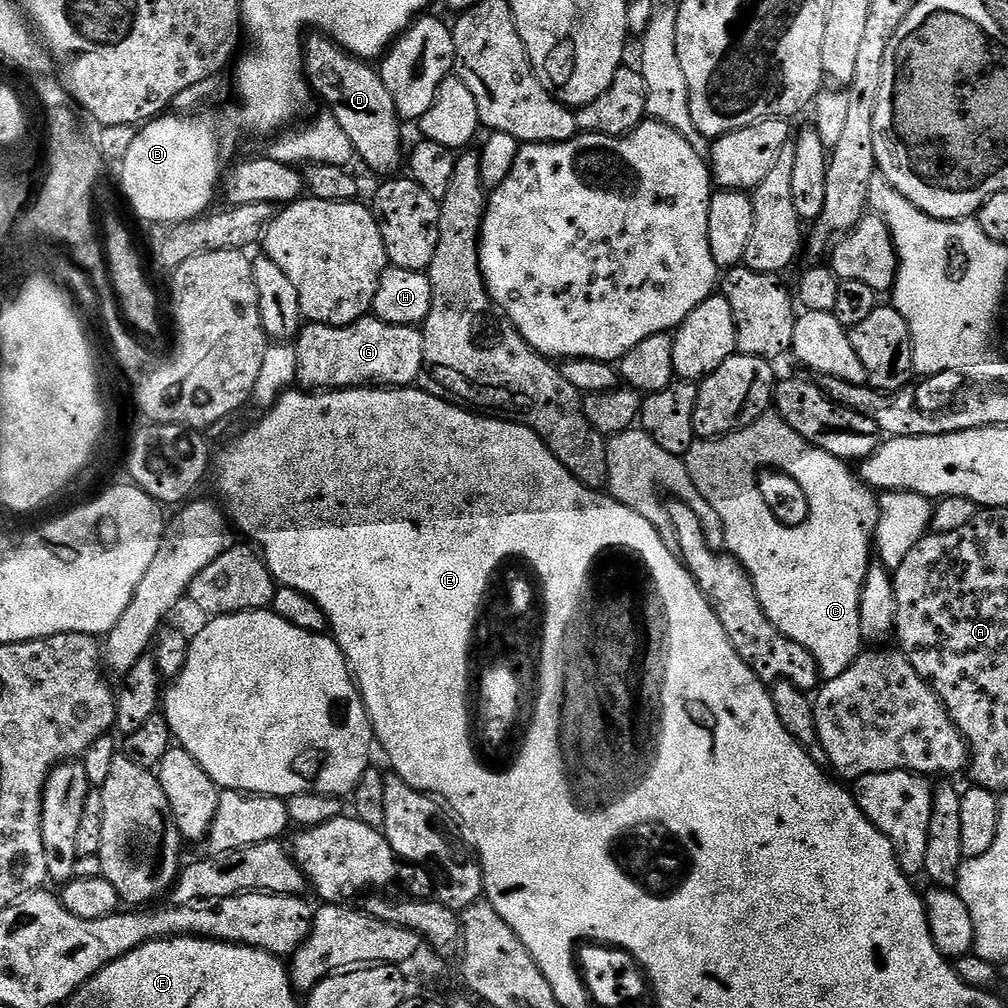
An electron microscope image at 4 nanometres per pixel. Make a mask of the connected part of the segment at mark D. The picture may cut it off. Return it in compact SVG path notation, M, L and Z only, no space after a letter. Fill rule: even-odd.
M312 34L305 39L304 70L313 93L332 107L330 115L346 130L346 138L350 138L358 160L380 178L395 177L406 160L406 148L400 145L402 121L379 71L369 61L358 59L323 34Z

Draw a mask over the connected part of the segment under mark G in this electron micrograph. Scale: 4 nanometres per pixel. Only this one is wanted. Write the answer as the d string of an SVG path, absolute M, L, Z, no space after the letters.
M374 314L335 328L305 323L294 340L296 384L314 392L342 388L406 388L415 385L424 369L424 334L411 324L391 324Z

